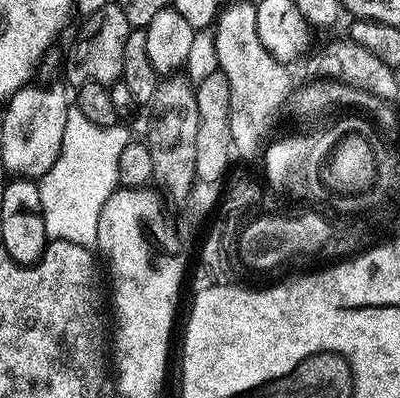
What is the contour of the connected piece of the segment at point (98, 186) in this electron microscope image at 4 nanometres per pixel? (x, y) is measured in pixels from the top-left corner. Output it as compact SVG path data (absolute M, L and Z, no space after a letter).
M74 104L68 105L65 136L61 140L61 152L57 156L57 164L53 164L53 168L49 168L49 172L45 172L43 177L38 179L48 239L69 240L73 244L81 244L88 248L96 245L97 220L101 216L101 208L105 200L109 200L109 196L115 193L119 186L117 160L121 160L121 152L125 152L125 148L133 141L133 134L130 134L125 126L123 124L98 126L90 122Z

